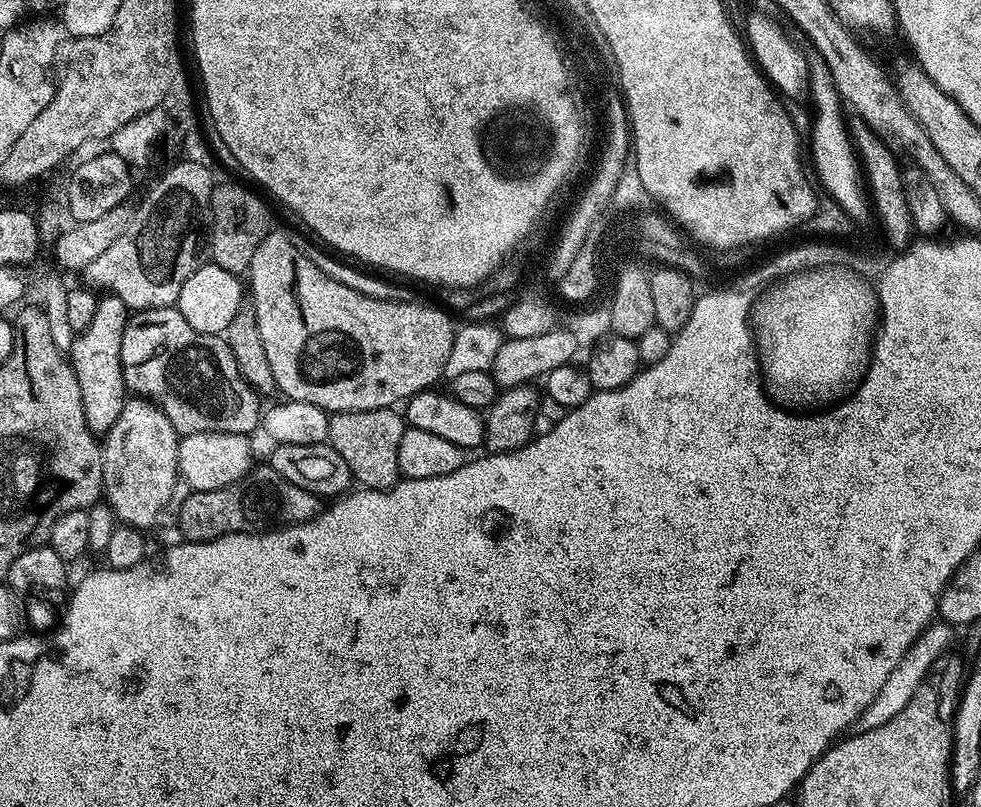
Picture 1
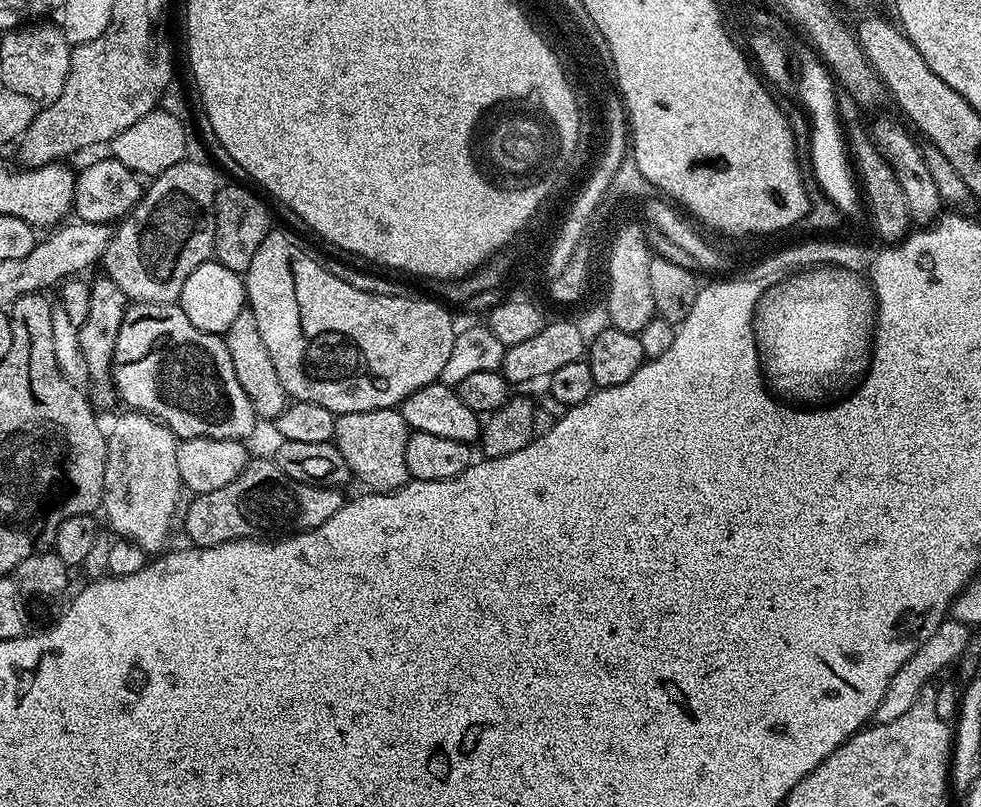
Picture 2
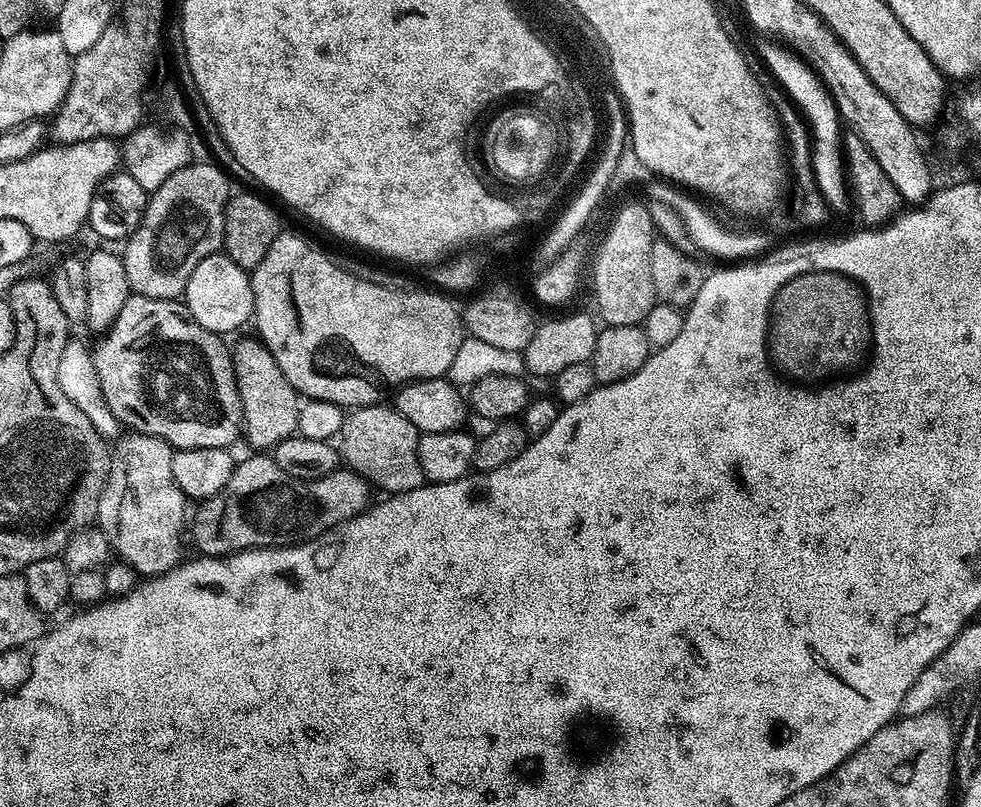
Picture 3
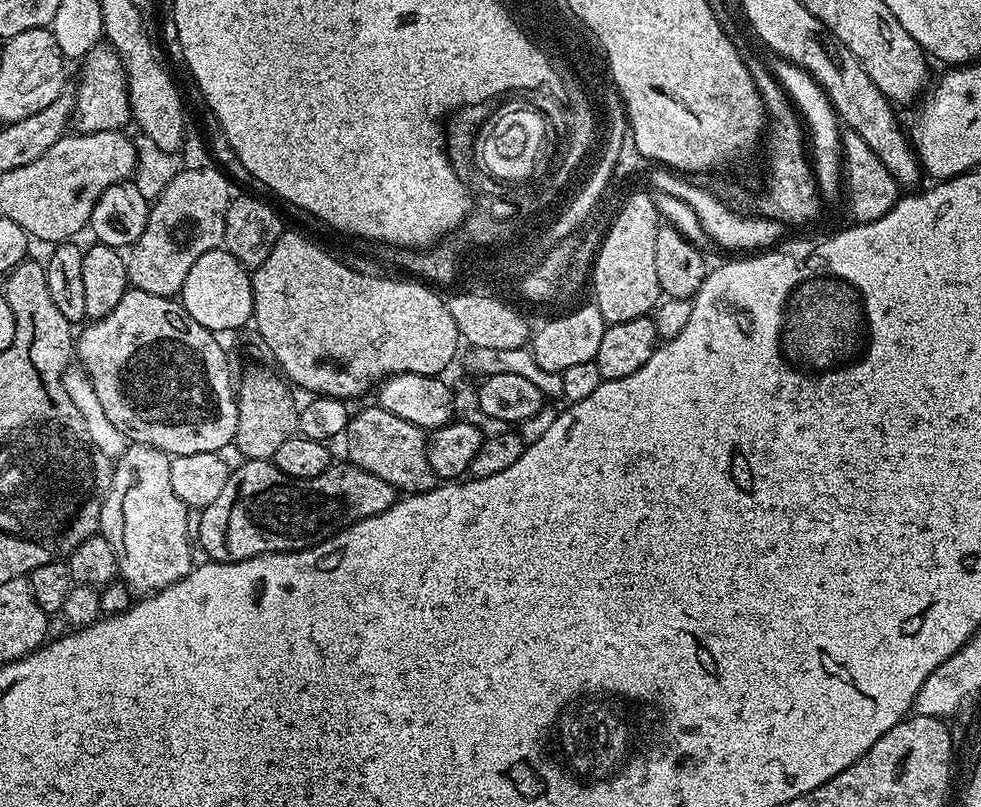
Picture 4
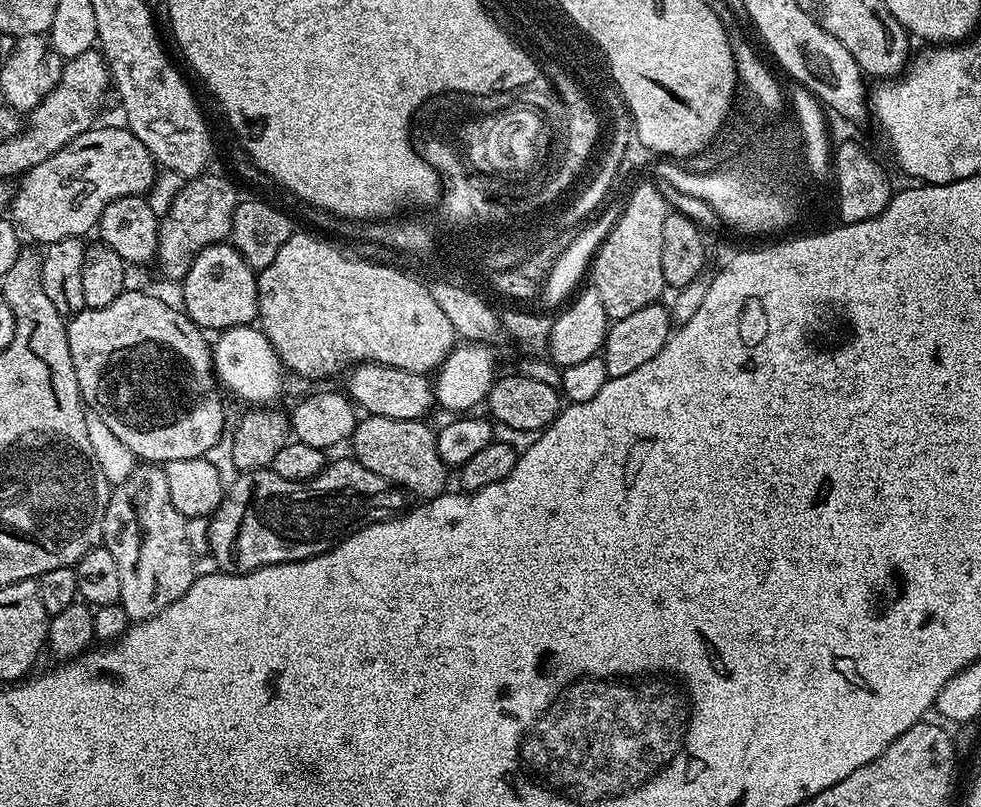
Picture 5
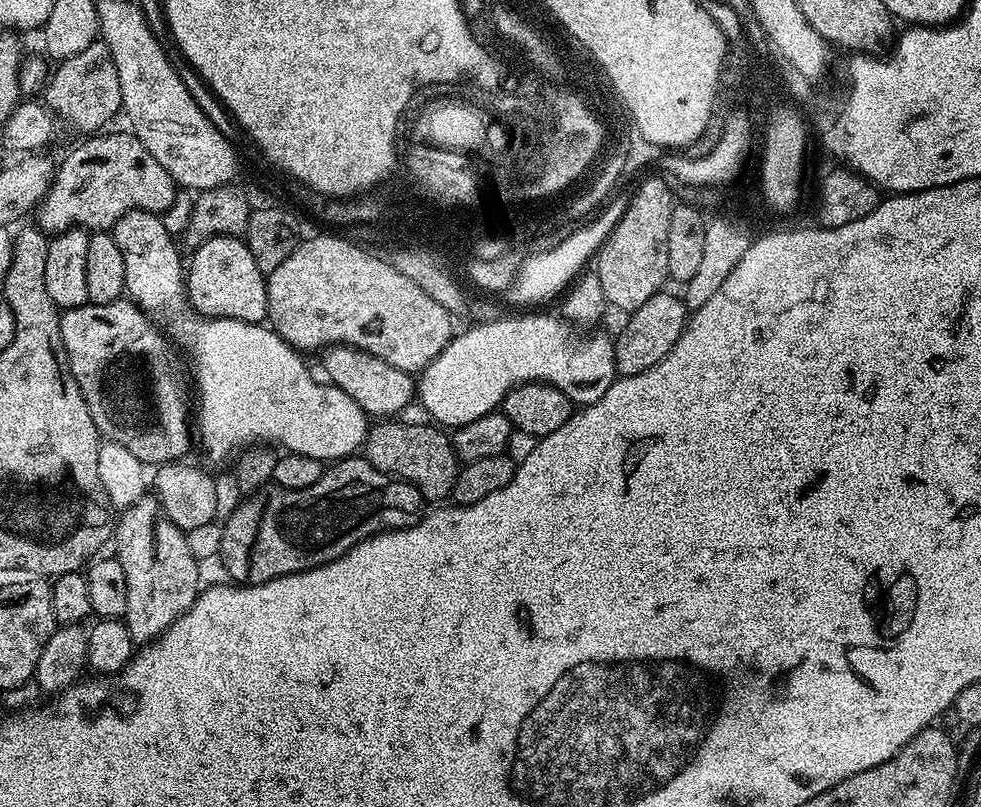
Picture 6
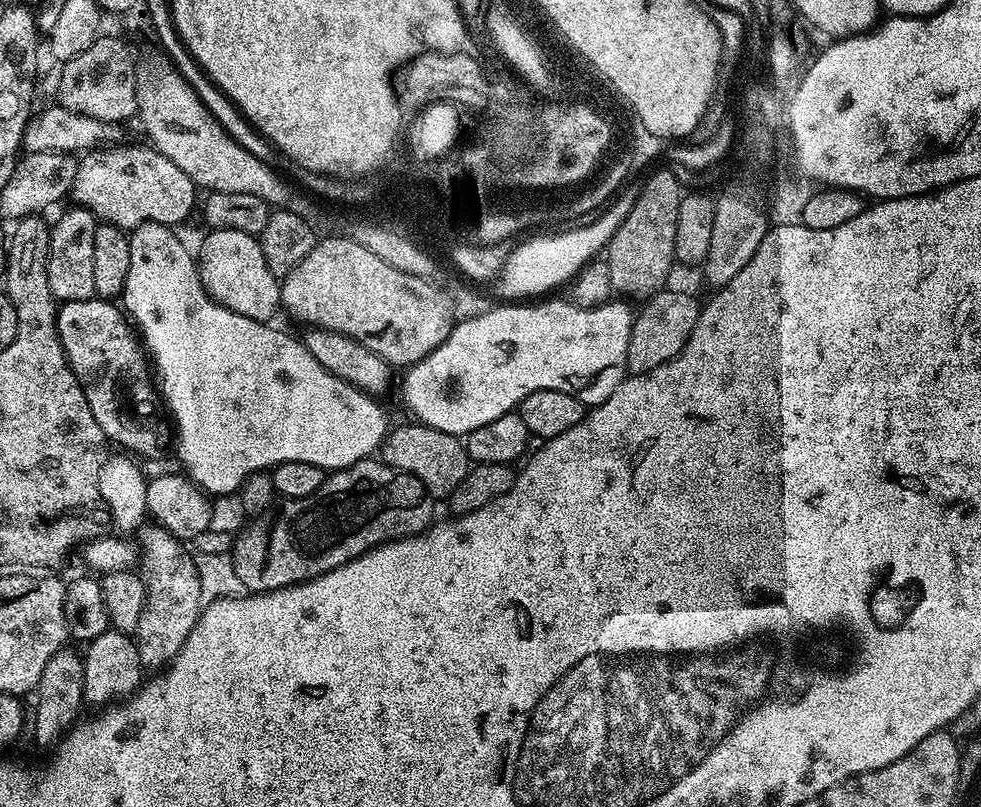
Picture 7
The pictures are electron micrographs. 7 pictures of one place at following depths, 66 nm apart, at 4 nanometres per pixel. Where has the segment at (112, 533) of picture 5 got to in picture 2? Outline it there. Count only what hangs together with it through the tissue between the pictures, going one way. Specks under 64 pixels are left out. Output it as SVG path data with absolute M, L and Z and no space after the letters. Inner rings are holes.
M135 410L125 411L125 416L120 416L112 424L112 433L107 433L108 441L108 457L106 458L106 474L104 475L104 499L102 501L102 512L108 515L108 524L116 531L117 537L133 540L145 554L160 554L165 551L164 543L168 540L168 531L172 528L172 515L176 512L176 503L180 500L180 492L182 493L182 485L180 483L180 475L178 474L178 458L176 457L176 446L178 438L164 424L160 423L155 416L148 415L147 412L137 412Z

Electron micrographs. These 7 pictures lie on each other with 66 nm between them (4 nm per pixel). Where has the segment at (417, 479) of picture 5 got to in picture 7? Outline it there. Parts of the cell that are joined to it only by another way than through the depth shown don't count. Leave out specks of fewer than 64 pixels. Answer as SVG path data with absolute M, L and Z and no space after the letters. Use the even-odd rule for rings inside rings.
M423 422L404 424L387 433L382 441L382 459L397 472L405 472L418 478L428 495L433 498L447 498L452 495L462 478L466 478L470 461L465 441L442 430L432 428Z

